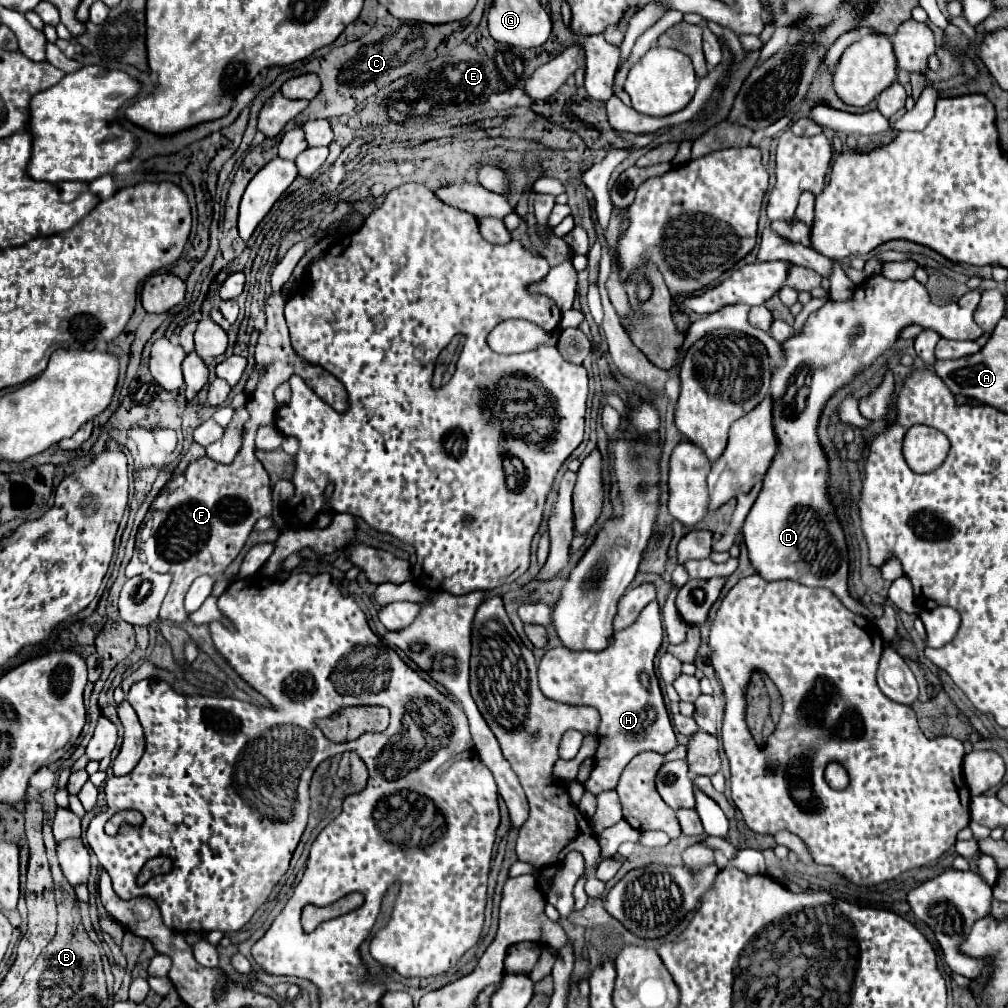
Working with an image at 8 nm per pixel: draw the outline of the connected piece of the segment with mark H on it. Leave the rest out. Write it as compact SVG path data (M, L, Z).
M653 601L641 611L633 625L615 633L615 641L609 649L599 653L571 653L563 647L557 647L549 649L539 663L539 689L545 697L565 705L589 705L599 711L599 747L593 757L593 771L583 783L583 787L593 795L615 789L623 769L637 753L657 751L665 755L677 747L677 739L653 669L653 659L661 647L661 639L661 611L657 601Z

